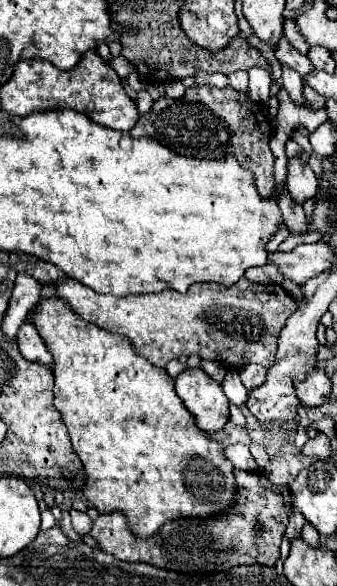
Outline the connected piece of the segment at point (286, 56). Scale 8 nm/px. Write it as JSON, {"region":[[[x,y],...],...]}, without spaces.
{"region":[[[286,37],[278,43],[276,59],[278,59],[282,65],[286,65],[286,67],[296,69],[302,77],[304,77],[306,73],[310,73],[310,71],[312,71],[312,63],[310,63],[310,59],[308,59],[306,55],[298,53],[298,51],[290,45],[290,41],[288,41]]]}

